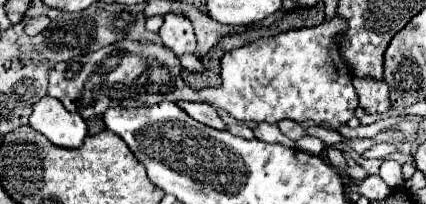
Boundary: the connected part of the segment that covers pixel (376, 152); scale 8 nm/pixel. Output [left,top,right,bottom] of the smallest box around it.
[362,143,396,159]

